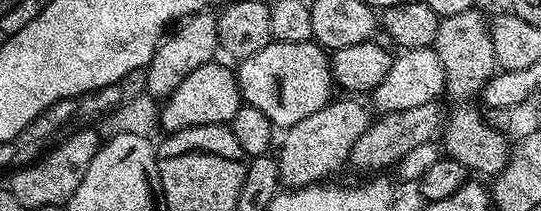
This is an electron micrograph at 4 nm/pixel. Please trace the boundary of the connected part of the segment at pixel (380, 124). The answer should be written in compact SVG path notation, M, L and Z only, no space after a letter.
M441 101L427 102L415 108L399 110L396 113L381 115L368 126L366 132L354 144L354 148L348 157L349 163L360 170L372 170L368 172L384 172L387 166L395 167L401 162L408 152L420 144L433 141L441 135L448 119L447 109L444 110Z

